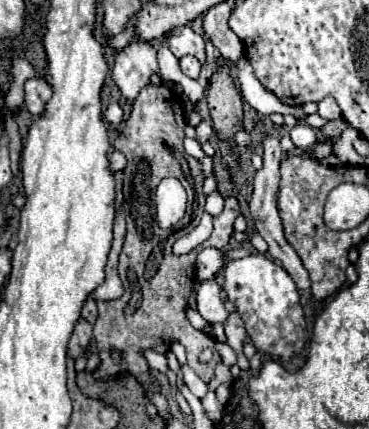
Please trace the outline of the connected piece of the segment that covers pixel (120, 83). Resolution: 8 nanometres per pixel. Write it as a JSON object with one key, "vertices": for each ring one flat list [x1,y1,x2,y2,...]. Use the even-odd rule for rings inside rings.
{"vertices":[[133,41,120,50,112,68,114,82,128,102,132,102,140,90,152,82,152,74,160,74,156,48,142,41]]}

